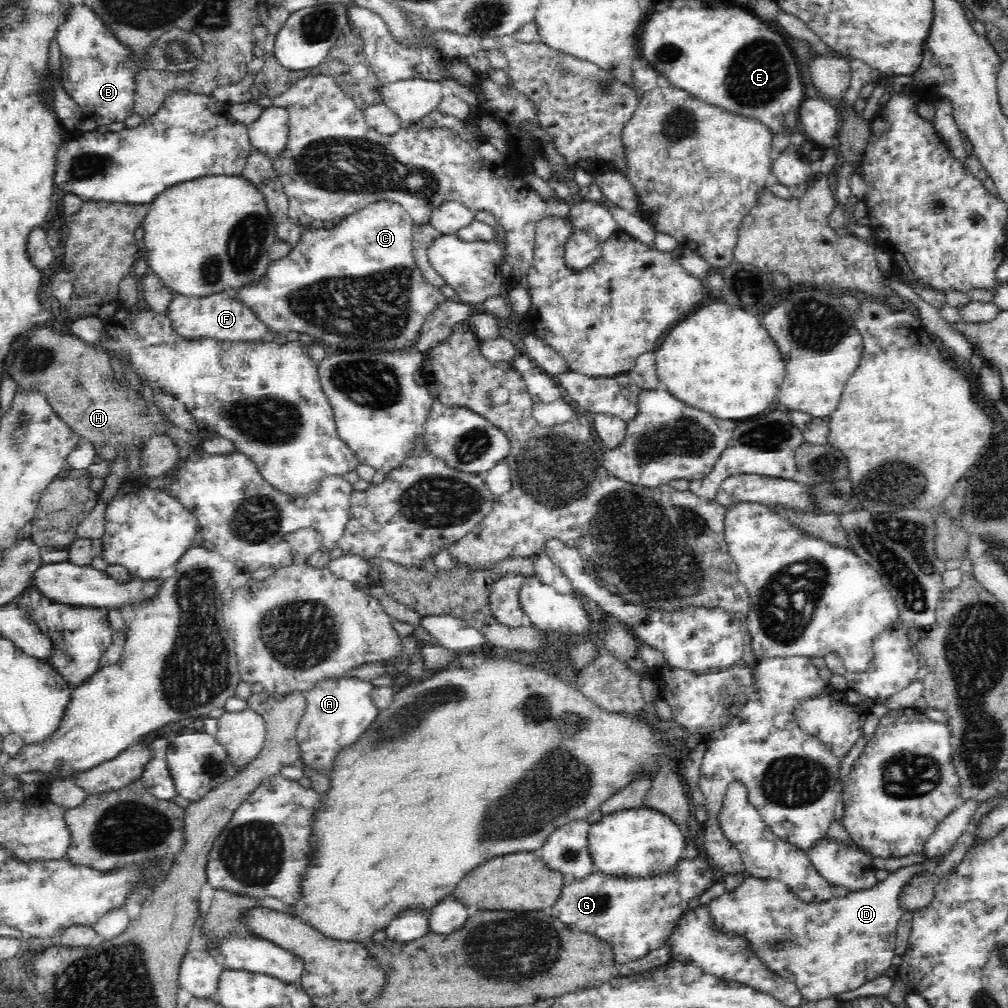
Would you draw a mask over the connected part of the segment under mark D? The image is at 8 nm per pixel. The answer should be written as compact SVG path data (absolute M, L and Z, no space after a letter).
M943 856L926 859L924 862L904 866L888 873L882 882L867 889L850 891L842 897L830 897L826 902L805 902L801 900L790 885L770 877L748 877L734 890L723 892L708 904L712 920L712 929L722 935L738 935L747 945L747 950L760 960L771 972L780 974L793 982L804 999L817 1001L835 996L839 992L854 991L864 982L874 980L876 976L892 966L896 956L897 926L903 914L900 895L907 880L922 871L933 872Z

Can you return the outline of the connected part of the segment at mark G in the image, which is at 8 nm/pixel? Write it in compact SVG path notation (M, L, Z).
M698 855L696 858L680 857L669 871L647 877L617 877L594 870L585 877L574 877L566 881L560 900L552 908L552 914L564 924L574 924L579 932L594 934L610 942L614 947L615 962L623 965L666 946L690 900L704 894L715 883L715 871L708 858Z

